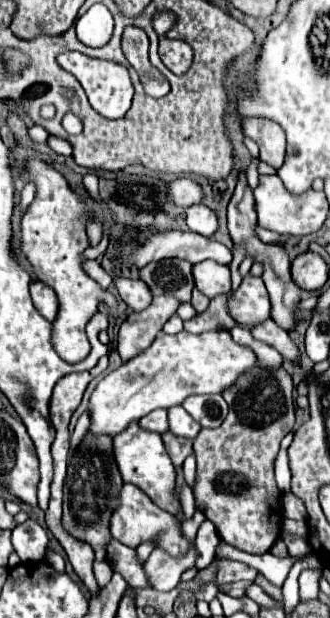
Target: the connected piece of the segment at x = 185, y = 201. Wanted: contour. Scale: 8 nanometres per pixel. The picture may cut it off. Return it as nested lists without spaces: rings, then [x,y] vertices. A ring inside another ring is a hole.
[[[188,177],[174,179],[170,183],[170,195],[174,197],[174,203],[178,203],[184,209],[190,205],[196,205],[196,203],[202,203],[202,199],[204,199],[202,187],[194,179],[188,179]]]

